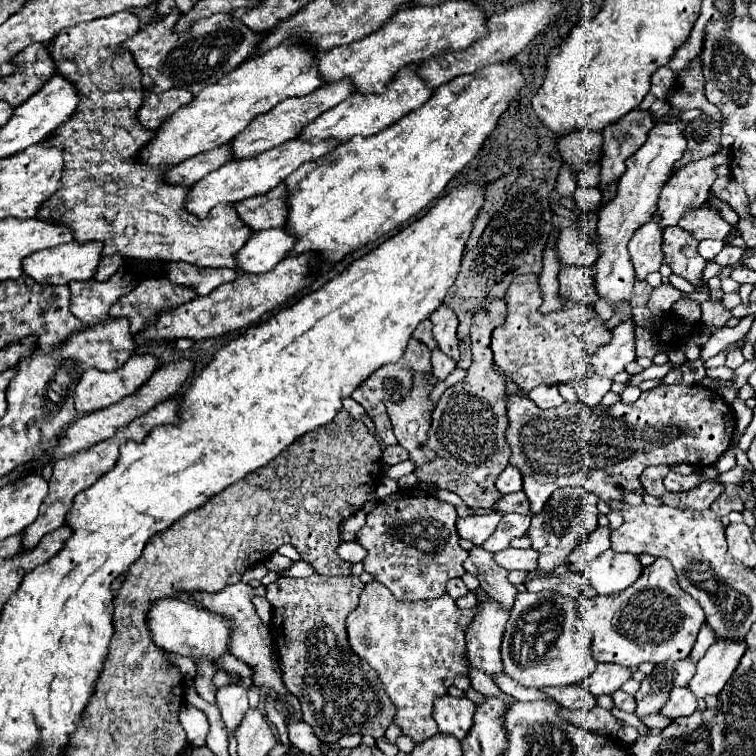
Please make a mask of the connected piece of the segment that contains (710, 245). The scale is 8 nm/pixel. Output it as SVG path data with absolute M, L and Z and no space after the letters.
M700 241L700 255L706 261L710 261L710 259L714 259L722 251L724 245L726 245L724 241Z

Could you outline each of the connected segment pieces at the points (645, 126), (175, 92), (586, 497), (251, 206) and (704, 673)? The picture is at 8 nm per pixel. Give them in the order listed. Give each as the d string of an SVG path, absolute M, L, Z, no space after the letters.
M632 109L616 123L604 127L604 157L602 157L602 185L608 185L622 177L624 161L646 141L650 127L654 125L648 111Z
M170 89L164 93L148 93L144 97L144 105L140 105L138 121L146 125L146 129L156 131L174 111L192 101L192 93L184 89Z
M562 487L552 493L546 501L544 511L532 517L528 537L532 539L532 547L540 553L538 573L552 573L558 565L566 563L566 557L576 547L576 539L592 533L598 527L598 497L582 487Z
M280 183L272 191L264 195L256 195L250 199L244 199L234 205L238 217L244 221L246 227L252 231L262 231L262 229L276 229L284 227L288 209L286 209L286 187Z
M716 641L698 661L696 675L690 679L688 685L690 691L696 697L718 695L734 673L744 651L746 641Z

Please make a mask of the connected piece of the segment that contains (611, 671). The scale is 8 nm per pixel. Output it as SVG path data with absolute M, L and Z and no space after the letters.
M598 663L596 671L582 683L594 697L598 695L612 695L632 677L628 667L616 663Z

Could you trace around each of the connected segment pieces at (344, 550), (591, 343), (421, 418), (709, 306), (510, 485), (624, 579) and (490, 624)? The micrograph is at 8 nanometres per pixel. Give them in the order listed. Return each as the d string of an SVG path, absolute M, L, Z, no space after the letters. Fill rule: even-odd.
M356 541L342 542L337 553L341 559L348 559L350 563L358 563L364 559L364 549Z
M538 275L514 277L506 291L506 323L496 327L492 333L494 365L510 377L524 393L530 393L538 385L560 385L570 381L580 381L590 369L590 359L598 347L612 341L612 331L604 327L604 319L598 317L594 305L584 305L578 301L562 299L562 309L542 315L538 307L542 305L542 291L538 285Z
M416 377L416 385L412 387L412 393L408 393L408 397L404 397L404 403L392 403L388 401L386 409L394 427L394 435L398 439L398 443L408 451L410 461L414 461L416 467L422 467L424 463L430 463L436 459L436 453L426 445L428 441L428 429L430 429L430 421L432 421L432 411L434 411L434 403L428 399L432 389L436 387L436 377L428 377L428 381L424 381L424 377Z
M705 301L700 304L701 319L704 319L703 326L710 333L725 326L726 322L732 317L731 311L726 309L720 301ZM717 302L717 303L709 303Z
M508 465L508 467L500 473L500 477L498 477L498 481L496 481L496 489L498 489L502 495L520 491L520 489L522 489L522 475L520 475L520 471L518 471L514 465Z
M612 549L600 553L588 569L590 585L598 595L616 595L632 585L642 573L642 565L632 553L616 553Z
M490 597L478 601L480 611L470 623L466 631L466 653L468 661L482 669L484 673L500 673L502 659L500 659L500 641L504 633L504 625L510 617L510 609L502 609L498 601Z

